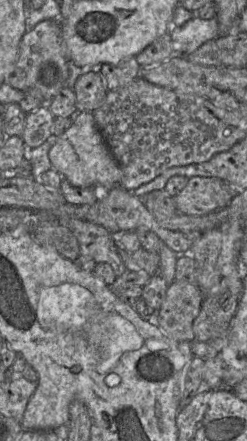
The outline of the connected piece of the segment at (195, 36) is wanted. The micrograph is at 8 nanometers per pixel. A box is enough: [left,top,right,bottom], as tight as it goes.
[171,17,219,55]

